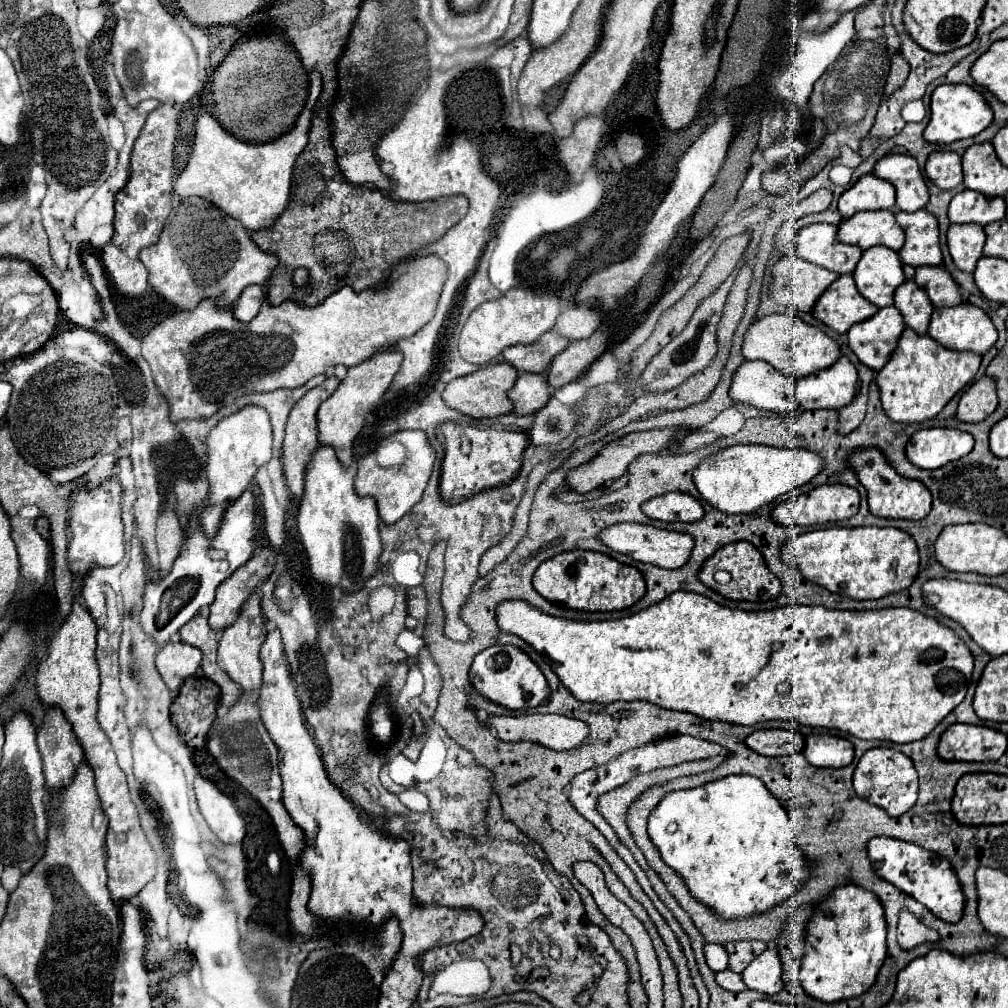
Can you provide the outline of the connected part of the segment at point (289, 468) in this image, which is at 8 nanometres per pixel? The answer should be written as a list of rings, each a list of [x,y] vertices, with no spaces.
[[[328,377],[322,385],[318,385],[316,389],[310,389],[290,411],[288,415],[288,423],[286,423],[286,437],[284,437],[284,455],[282,455],[282,461],[284,461],[284,475],[286,475],[286,483],[296,499],[296,503],[300,503],[302,499],[302,493],[304,493],[304,473],[312,461],[312,453],[316,451],[318,447],[318,429],[316,429],[316,411],[320,407],[322,401],[326,401],[332,391],[336,391],[338,387],[338,379],[336,377]]]

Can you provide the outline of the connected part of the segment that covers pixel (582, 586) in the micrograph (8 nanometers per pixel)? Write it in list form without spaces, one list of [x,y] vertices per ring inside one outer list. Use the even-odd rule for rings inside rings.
[[[572,549],[544,561],[534,573],[534,589],[552,603],[564,603],[578,611],[620,611],[634,605],[646,593],[642,573],[604,553]]]

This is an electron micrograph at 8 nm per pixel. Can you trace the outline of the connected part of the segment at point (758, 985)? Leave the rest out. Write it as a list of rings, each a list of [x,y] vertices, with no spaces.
[[[766,949],[766,955],[752,961],[744,969],[742,977],[748,989],[776,995],[782,989],[782,963],[776,949]]]

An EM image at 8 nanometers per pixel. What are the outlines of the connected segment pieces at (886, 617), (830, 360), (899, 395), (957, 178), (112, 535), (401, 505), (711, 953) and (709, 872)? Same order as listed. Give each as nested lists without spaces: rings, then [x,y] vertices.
[[[676,591],[670,597],[666,597],[664,601],[656,603],[644,611],[638,611],[630,617],[614,619],[614,621],[558,619],[558,617],[550,617],[550,615],[538,611],[536,607],[528,605],[526,601],[504,601],[498,605],[496,613],[498,613],[500,629],[522,637],[538,653],[542,653],[550,661],[552,669],[558,673],[560,681],[580,701],[612,703],[616,699],[624,699],[624,701],[642,699],[642,701],[660,705],[664,709],[686,711],[686,713],[694,713],[704,719],[726,721],[726,723],[736,723],[736,725],[754,725],[754,723],[770,721],[770,719],[794,719],[808,727],[840,729],[858,739],[912,743],[912,741],[924,739],[956,705],[960,705],[960,701],[966,697],[968,677],[972,681],[972,669],[974,669],[974,657],[958,633],[954,633],[950,627],[938,623],[934,617],[928,617],[928,615],[908,609],[908,607],[888,607],[888,609],[872,609],[872,611],[838,611],[838,609],[826,609],[820,605],[818,607],[786,605],[786,607],[778,607],[778,609],[770,609],[770,611],[740,611],[740,609],[730,609],[730,607],[718,605],[712,599],[698,595],[698,593]]]
[[[768,315],[754,321],[746,331],[742,353],[746,359],[768,361],[772,367],[780,369],[780,373],[788,373],[794,379],[828,369],[842,357],[840,345],[834,339],[830,339],[822,329],[804,323],[796,315]]]
[[[906,327],[890,361],[884,365],[884,369],[878,371],[876,377],[882,407],[888,417],[892,417],[892,421],[900,423],[918,423],[932,419],[960,389],[964,389],[974,379],[980,361],[980,353],[950,351],[930,335],[916,335],[916,331]]]
[[[936,151],[926,161],[926,175],[940,189],[954,189],[962,183],[962,157],[954,151]]]
[[[110,479],[104,481],[96,489],[78,487],[74,489],[70,497],[70,569],[74,571],[76,581],[82,581],[82,577],[88,573],[88,569],[98,563],[102,567],[112,567],[122,561],[124,557],[124,525],[120,519],[120,485]]]
[[[398,431],[398,433],[390,435],[390,439],[396,439],[396,441],[402,441],[402,443],[408,445],[408,451],[410,451],[408,461],[398,469],[382,469],[376,463],[376,453],[368,453],[368,455],[364,455],[356,461],[358,473],[356,473],[356,483],[354,483],[356,493],[360,497],[370,495],[370,497],[376,499],[380,519],[386,525],[396,523],[400,517],[404,517],[422,499],[422,493],[426,489],[426,483],[430,479],[432,465],[434,465],[434,459],[436,459],[436,451],[430,447],[426,435],[420,433],[420,431]]]
[[[706,945],[706,959],[714,971],[724,971],[728,967],[728,955],[722,945]]]
[[[730,775],[696,789],[668,793],[648,817],[648,835],[662,859],[684,877],[692,895],[710,905],[722,919],[762,913],[782,903],[796,885],[810,879],[810,865],[796,843],[790,811],[752,775]]]

